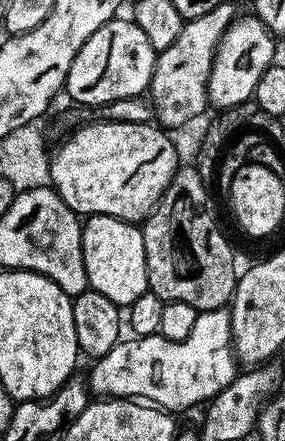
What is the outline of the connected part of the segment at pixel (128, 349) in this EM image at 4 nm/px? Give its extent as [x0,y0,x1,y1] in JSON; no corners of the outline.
[91,307,239,411]

